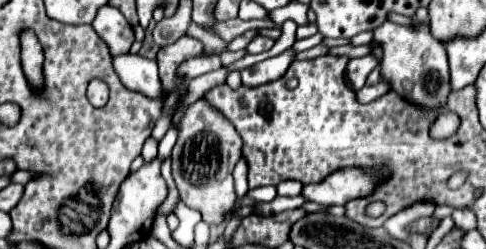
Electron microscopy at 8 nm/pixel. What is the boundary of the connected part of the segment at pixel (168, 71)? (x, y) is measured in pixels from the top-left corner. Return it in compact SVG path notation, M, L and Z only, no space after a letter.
M183 35L181 39L177 39L171 45L161 47L161 51L157 53L157 63L159 63L159 77L161 77L161 85L165 95L177 91L177 105L175 105L175 113L179 111L183 97L189 91L189 81L185 77L177 75L177 67L193 57L199 57L199 53L203 51L203 43L197 39L191 39L189 35Z

